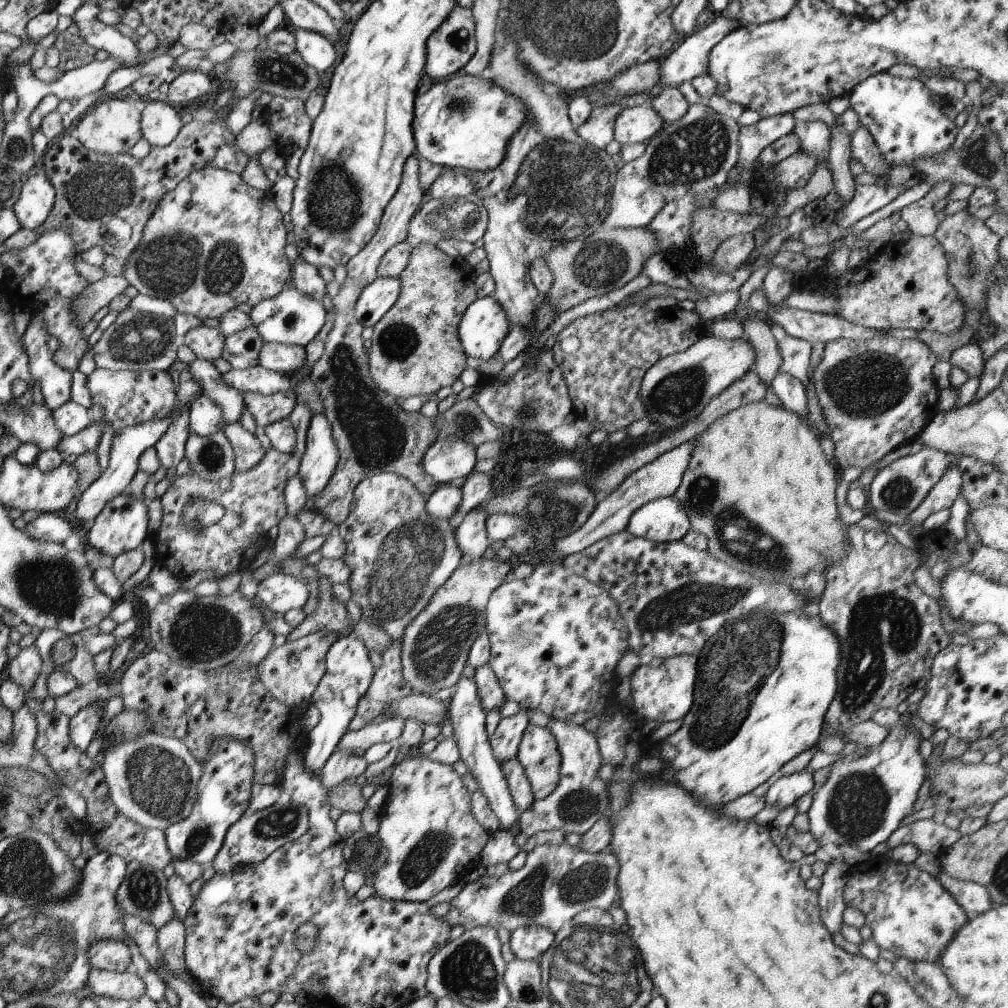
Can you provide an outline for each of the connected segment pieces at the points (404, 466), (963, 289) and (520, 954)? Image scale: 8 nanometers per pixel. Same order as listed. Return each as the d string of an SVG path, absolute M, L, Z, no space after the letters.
M413 154L403 163L402 175L395 194L385 204L375 234L355 253L345 265L346 277L339 292L332 298L335 318L324 340L323 354L310 370L313 382L321 398L322 414L331 425L333 442L339 458L331 478L319 496L308 502L326 516L335 526L347 518L352 492L364 478L375 473L393 472L412 481L417 486L421 474L420 460L437 439L434 419L401 410L398 400L381 392L375 386L368 369L368 350L363 348L361 330L363 324L355 320L354 306L359 294L375 277L376 268L383 253L391 246L407 238L407 228L413 213L426 197L419 188L419 168Z
M965 209L942 218L934 237L945 252L944 256L947 256L947 280L955 288L965 309L985 311L985 292L996 280L991 276L991 272L999 257L997 244L1000 238L993 234L983 221L971 216Z
M540 926L519 927L510 932L509 948L514 958L535 960L553 944L554 933Z

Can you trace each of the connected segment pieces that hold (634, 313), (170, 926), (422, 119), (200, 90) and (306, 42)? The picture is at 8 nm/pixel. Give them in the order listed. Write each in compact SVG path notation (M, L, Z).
M644 303L640 304L627 304L627 306L621 306L621 308L611 307L610 309L605 309L600 312L587 314L581 318L577 318L572 322L569 322L565 328L563 328L556 336L552 338L549 343L549 349L552 351L553 360L556 362L566 384L567 394L571 404L573 406L574 416L577 419L583 419L589 422L592 430L603 430L607 435L610 435L616 430L626 429L631 422L639 420L645 416L645 408L639 400L639 387L640 380L643 374L647 372L648 368L651 368L659 359L665 358L666 356L677 354L687 350L694 342L697 342L701 336L704 335L704 322L697 312L684 311L683 309L674 308L670 310L647 310Z
M175 917L156 930L156 943L161 952L161 958L171 974L187 973L183 954L184 938L183 923Z
M454 76L445 82L431 84L424 94L416 95L413 105L413 132L414 151L433 164L448 166L453 169L464 168L469 172L485 172L499 166L505 156L505 147L511 136L523 126L527 114L527 106L503 92L495 86L487 76Z
M181 71L168 84L167 103L175 106L191 100L197 102L200 96L209 92L209 88L211 88L211 81L208 75L200 71Z
M292 30L295 36L295 49L303 62L314 68L319 75L325 72L335 60L333 44L315 32Z

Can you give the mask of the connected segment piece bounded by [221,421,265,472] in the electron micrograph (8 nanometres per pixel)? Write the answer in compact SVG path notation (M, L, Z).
M239 421L224 426L221 434L225 435L233 449L235 471L245 472L263 458L265 450L259 445L256 435L247 432Z

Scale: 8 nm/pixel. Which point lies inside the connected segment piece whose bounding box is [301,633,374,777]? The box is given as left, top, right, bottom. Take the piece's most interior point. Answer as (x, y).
(347, 671)

